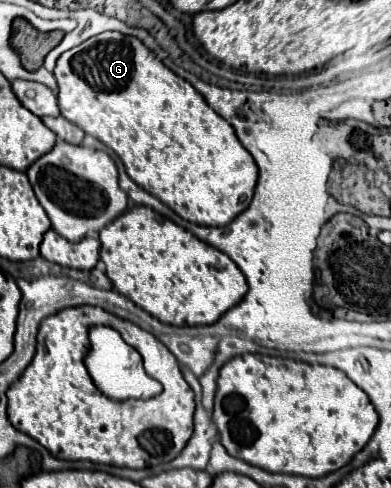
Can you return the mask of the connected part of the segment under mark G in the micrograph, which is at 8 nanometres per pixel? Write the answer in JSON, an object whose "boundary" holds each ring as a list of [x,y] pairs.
{"boundary":[[[120,32],[98,34],[64,52],[56,62],[54,76],[58,80],[60,114],[114,150],[124,162],[128,176],[180,218],[200,226],[226,226],[250,206],[258,178],[254,158],[242,148],[226,120],[186,80],[156,60],[138,38]]]}

